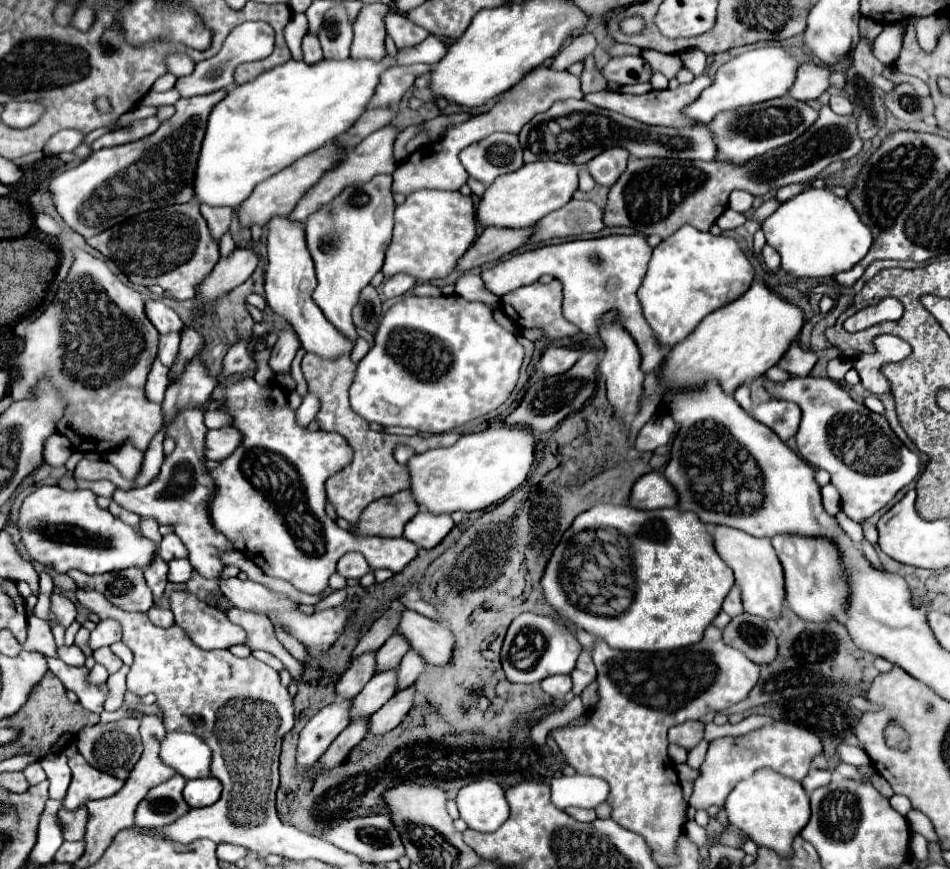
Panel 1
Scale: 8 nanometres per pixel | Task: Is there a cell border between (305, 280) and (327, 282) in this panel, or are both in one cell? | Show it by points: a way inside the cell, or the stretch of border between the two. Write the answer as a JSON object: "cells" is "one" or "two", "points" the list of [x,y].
{"cells":"two","points":[[306,241],[308,252],[314,261],[317,278],[317,286],[312,294],[312,298],[318,305],[318,308],[322,310],[331,322]]}

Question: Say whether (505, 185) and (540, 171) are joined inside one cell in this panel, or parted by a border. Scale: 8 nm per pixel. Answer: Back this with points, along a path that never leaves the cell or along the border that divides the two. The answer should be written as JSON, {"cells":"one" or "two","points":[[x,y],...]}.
{"cells":"one","points":[[537,178]]}

